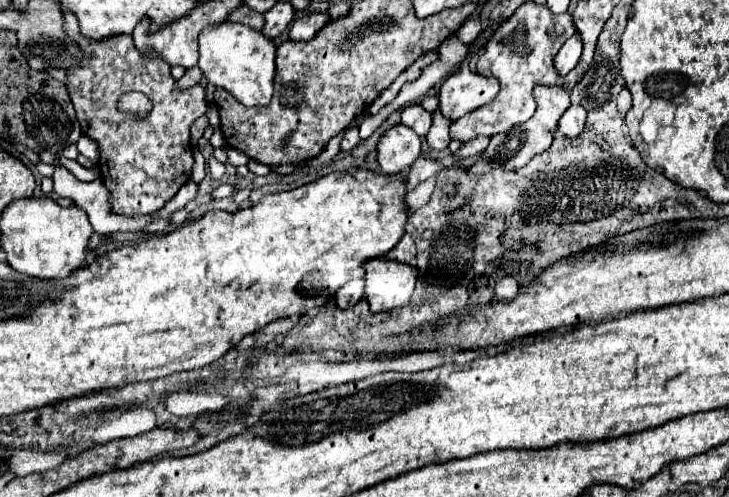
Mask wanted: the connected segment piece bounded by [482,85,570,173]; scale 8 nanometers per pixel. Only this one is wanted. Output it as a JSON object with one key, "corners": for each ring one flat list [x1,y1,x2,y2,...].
{"corners":[[542,85,542,87,536,87,534,89,534,99,536,99,536,105,538,107,536,107,536,113,532,115,532,119,528,119,526,123,522,123,518,127,512,127,510,131,504,131,504,133,494,135,490,139,488,149,482,153,482,159,488,159,494,165,498,165,498,167,502,167,504,171,510,173,510,171,520,169,534,155,544,153,546,149,550,149,552,139,554,139,554,131,558,127,558,119,570,107,570,93,564,91,560,85,554,85,554,87]]}

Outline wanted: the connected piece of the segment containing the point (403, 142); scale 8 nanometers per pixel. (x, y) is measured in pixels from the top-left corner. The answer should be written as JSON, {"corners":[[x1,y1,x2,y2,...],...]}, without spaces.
{"corners":[[394,125,378,143,378,163,382,173,394,175,410,167,420,157,420,137,406,125]]}

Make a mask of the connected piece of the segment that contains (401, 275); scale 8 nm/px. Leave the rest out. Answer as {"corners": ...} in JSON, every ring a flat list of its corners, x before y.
{"corners":[[376,257,364,265,366,269,366,299,372,313,390,311,410,303,418,279,418,267,400,261]]}

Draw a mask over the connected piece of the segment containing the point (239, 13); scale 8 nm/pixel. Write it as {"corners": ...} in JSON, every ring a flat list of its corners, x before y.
{"corners":[[238,5,230,15,228,15,228,21,234,21,234,23,242,23,242,25,248,25,252,29,262,29,264,25,264,17,252,9,248,9,246,5]]}

